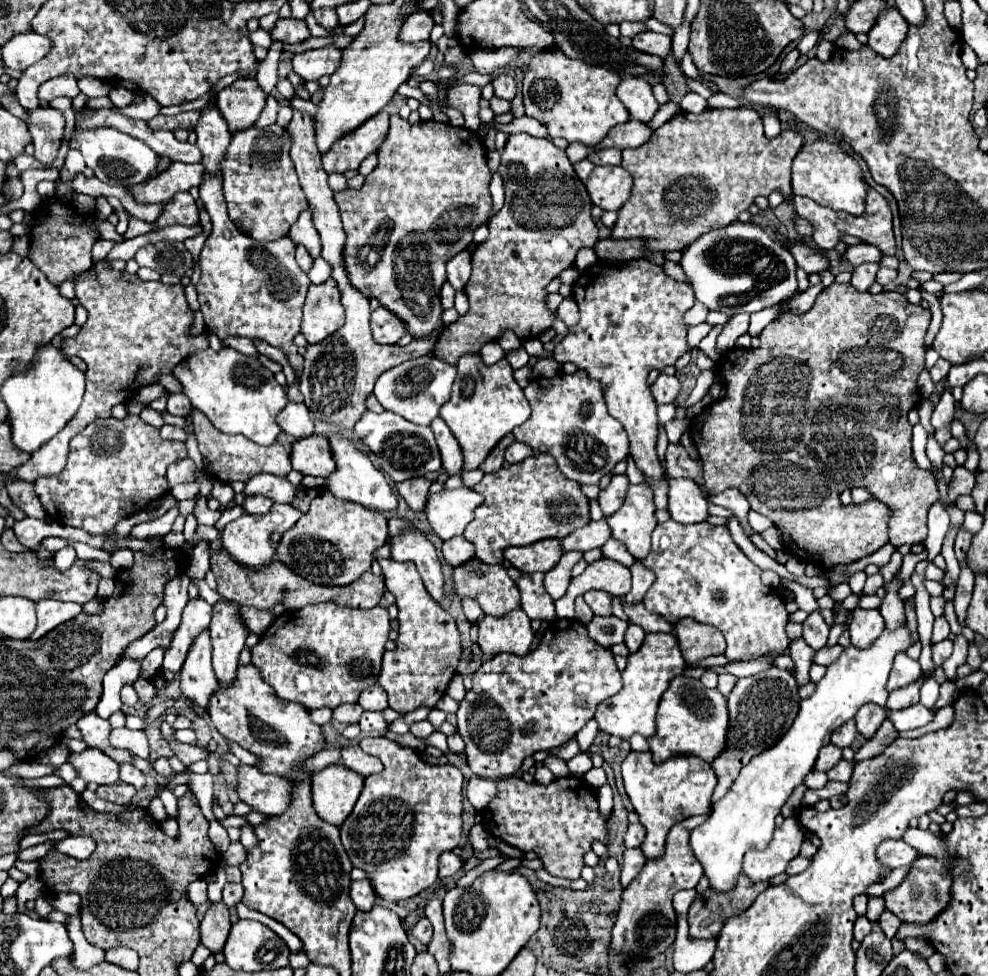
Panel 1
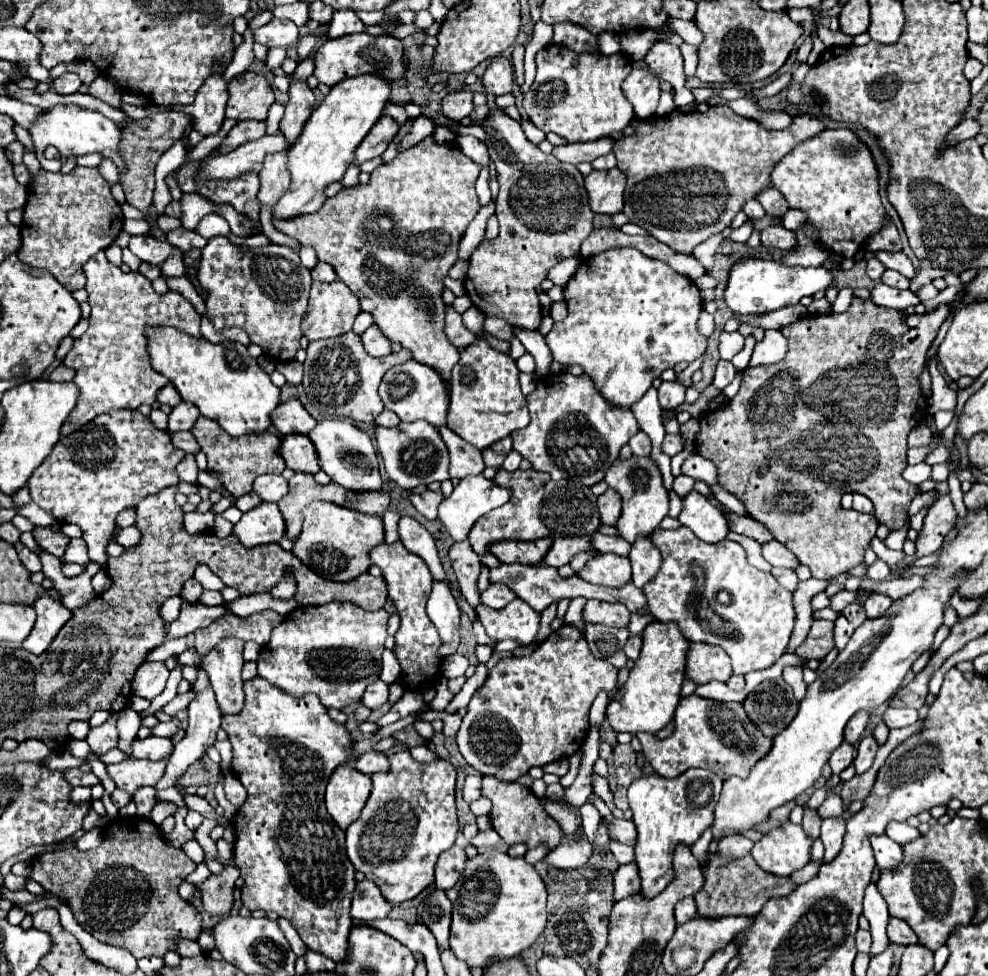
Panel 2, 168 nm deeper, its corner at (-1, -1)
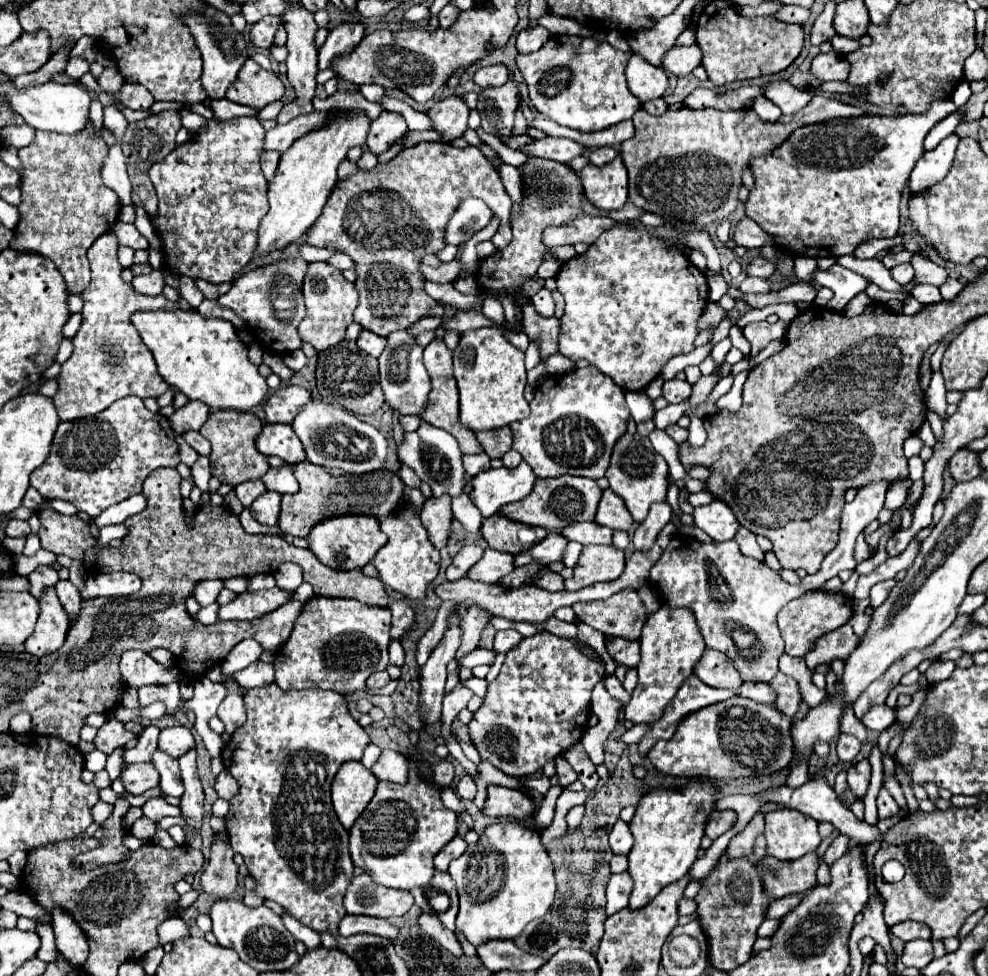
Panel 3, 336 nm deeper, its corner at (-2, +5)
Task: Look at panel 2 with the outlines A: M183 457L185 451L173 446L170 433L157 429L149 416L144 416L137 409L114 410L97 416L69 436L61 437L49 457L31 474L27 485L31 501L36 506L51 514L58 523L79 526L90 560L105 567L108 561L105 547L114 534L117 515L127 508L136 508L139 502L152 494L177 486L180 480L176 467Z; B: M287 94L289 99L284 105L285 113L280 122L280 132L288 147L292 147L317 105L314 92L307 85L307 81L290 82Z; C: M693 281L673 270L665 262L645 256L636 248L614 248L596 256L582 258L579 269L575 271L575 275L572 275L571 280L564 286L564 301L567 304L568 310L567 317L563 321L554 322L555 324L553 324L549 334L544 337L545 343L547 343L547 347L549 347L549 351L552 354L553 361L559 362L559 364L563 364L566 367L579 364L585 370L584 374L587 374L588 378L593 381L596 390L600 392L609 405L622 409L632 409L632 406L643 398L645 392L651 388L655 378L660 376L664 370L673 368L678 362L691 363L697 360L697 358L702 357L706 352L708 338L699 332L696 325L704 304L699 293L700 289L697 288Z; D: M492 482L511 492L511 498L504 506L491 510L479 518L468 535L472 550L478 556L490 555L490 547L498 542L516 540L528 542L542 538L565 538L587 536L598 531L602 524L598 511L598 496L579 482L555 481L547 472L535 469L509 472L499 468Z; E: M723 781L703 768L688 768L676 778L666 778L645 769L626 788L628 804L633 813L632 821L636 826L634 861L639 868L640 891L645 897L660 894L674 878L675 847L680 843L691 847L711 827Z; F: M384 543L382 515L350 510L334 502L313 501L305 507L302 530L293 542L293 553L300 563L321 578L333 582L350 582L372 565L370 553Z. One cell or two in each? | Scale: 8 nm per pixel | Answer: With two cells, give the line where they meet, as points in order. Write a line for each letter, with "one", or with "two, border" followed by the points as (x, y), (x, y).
A: one
B: one
C: one
D: one
E: one
F: one

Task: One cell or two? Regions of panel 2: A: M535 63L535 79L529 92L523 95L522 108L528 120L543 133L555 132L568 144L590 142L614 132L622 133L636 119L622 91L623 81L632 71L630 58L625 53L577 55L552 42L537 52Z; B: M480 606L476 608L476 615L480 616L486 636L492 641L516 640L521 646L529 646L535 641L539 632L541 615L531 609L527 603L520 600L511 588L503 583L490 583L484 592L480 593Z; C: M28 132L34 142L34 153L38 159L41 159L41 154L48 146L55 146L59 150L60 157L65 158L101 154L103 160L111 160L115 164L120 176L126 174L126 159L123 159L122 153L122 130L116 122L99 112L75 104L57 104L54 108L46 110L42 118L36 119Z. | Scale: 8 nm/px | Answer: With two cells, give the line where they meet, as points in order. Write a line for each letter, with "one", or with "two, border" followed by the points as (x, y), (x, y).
A: one
B: two, border (517, 597), (501, 609), (493, 609), (482, 604)
C: one

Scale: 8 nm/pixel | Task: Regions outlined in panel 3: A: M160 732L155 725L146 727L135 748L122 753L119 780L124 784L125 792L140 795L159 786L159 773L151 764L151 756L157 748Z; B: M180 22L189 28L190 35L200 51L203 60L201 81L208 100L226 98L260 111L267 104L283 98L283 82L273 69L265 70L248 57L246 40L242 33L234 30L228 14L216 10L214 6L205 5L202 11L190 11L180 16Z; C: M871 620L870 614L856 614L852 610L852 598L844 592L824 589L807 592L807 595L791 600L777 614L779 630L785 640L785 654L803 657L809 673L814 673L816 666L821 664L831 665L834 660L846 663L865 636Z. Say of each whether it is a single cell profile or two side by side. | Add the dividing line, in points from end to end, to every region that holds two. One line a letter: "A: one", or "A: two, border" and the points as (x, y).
A: two, border (150, 761), (134, 762), (122, 769)
B: two, border (248, 57), (237, 71), (232, 83), (225, 90), (225, 97)
C: two, border (855, 613), (840, 627), (822, 635), (815, 642), (815, 646), (803, 657)

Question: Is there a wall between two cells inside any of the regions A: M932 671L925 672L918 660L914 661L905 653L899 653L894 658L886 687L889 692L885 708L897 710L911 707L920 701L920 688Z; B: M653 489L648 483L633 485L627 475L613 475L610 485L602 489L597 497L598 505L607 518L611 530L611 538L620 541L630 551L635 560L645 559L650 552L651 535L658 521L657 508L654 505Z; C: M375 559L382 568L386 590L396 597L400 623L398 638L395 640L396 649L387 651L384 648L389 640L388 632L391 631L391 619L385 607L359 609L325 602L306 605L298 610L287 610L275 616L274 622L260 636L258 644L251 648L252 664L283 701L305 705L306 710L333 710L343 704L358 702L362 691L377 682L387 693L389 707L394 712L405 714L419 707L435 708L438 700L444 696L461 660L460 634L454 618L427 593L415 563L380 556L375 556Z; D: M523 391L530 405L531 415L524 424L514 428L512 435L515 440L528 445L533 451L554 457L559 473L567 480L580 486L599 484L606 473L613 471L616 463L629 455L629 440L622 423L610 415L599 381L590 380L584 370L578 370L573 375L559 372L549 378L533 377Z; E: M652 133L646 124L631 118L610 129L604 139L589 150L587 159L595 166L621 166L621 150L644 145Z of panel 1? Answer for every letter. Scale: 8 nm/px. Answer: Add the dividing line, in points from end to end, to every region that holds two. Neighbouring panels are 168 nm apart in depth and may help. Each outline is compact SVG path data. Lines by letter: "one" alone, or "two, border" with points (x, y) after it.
A: two, border (924, 671), (912, 683), (888, 691)
B: two, border (631, 484), (627, 488), (621, 505), (606, 517)
C: two, border (387, 651), (382, 656), (377, 681)
D: one
E: two, border (592, 149), (613, 147), (620, 150)

